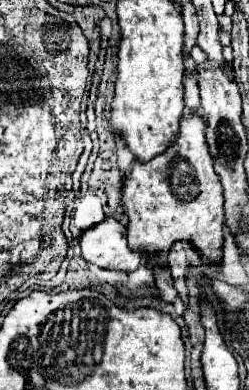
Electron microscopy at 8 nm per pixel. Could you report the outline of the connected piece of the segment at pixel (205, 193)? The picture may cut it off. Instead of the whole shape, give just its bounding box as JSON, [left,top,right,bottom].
[121,111,223,265]

